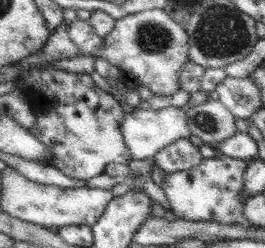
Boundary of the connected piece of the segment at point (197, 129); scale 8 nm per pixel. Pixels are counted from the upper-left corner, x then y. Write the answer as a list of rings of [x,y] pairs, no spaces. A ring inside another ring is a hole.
[[[201,97],[185,110],[191,134],[205,144],[216,146],[237,132],[235,116],[219,100]]]

